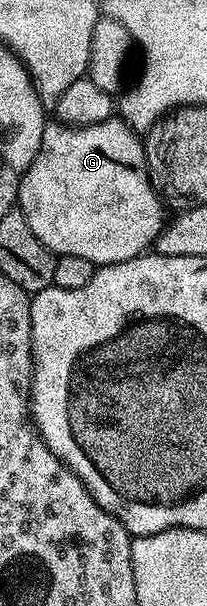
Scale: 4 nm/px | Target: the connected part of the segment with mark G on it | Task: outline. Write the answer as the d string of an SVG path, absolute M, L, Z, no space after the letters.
M115 115L83 128L60 123L46 125L41 147L19 184L17 208L29 219L33 235L37 235L52 253L60 257L81 255L81 259L89 259L96 267L128 261L150 250L165 224L164 202L152 187L147 173L144 142L140 134Z

